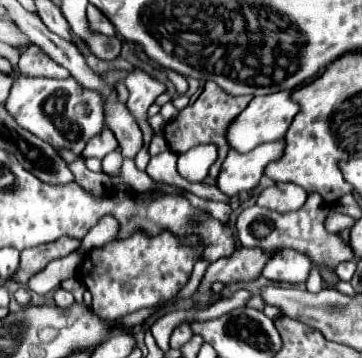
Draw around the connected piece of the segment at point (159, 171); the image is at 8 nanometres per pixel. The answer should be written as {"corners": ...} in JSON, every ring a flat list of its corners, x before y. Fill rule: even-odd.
{"corners":[[170,150,154,156,154,166,148,166,146,174,152,180,158,180,158,182,170,182,170,184,176,184,176,186,184,186,186,182,176,172,176,158,178,156]]}

